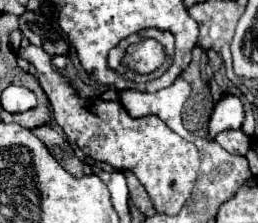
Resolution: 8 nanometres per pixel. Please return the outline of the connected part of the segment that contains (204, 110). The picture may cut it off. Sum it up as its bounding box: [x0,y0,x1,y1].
[182,47,214,131]

